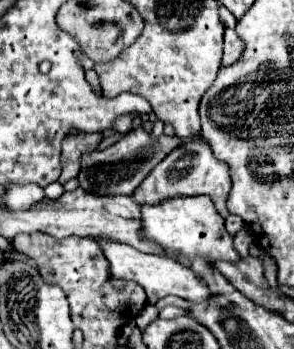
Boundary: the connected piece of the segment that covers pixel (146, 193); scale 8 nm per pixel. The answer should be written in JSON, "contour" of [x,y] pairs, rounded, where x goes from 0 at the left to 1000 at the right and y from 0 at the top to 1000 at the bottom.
{"contour":[[[656,398],[629,410],[622,421],[595,427],[582,444],[568,444],[493,513],[486,524],[452,547],[452,570],[473,587],[534,587],[548,576],[588,570],[588,564],[643,564],[643,559],[704,559],[731,582],[752,622],[772,622],[779,605],[765,593],[772,559],[786,547],[786,513],[779,513],[779,479],[752,461],[738,461],[718,438],[718,421],[690,410],[684,398]]]}

